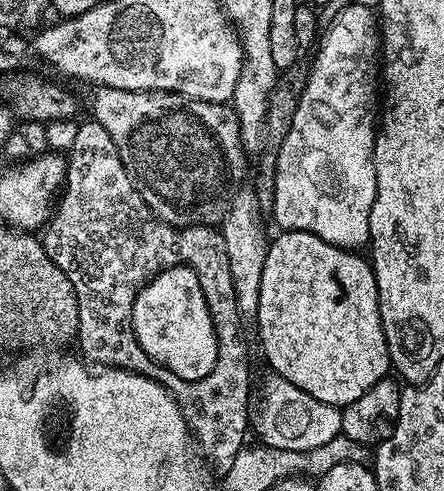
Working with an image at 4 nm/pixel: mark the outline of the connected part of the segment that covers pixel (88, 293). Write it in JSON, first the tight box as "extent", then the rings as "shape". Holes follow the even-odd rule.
{"extent":[42,122,250,470],"shape":[[[95,122],[81,123],[77,130],[77,137],[74,138],[74,144],[71,151],[66,156],[66,179],[62,185],[62,195],[59,197],[58,203],[55,205],[52,218],[46,225],[46,231],[42,236],[42,243],[46,254],[54,262],[54,266],[58,266],[66,274],[66,278],[70,278],[70,282],[74,286],[74,294],[78,298],[78,314],[80,315],[80,331],[78,333],[78,344],[80,340],[80,348],[83,359],[91,362],[96,366],[107,366],[110,368],[125,368],[128,372],[141,372],[143,376],[149,376],[151,380],[156,380],[159,384],[164,385],[169,392],[176,398],[176,405],[182,410],[184,421],[188,423],[191,435],[200,439],[200,448],[217,464],[221,470],[227,470],[235,456],[240,452],[241,448],[245,447],[244,431],[249,431],[250,428],[250,404],[248,408],[248,348],[244,345],[244,336],[240,332],[236,332],[242,325],[242,317],[238,310],[238,304],[234,298],[234,282],[230,282],[230,258],[226,254],[226,242],[222,238],[222,234],[215,227],[199,224],[198,226],[190,226],[189,228],[174,228],[170,224],[164,224],[153,216],[150,209],[146,206],[146,202],[142,202],[142,194],[138,194],[138,190],[132,184],[132,179],[126,174],[126,170],[122,166],[122,158],[118,158],[118,150],[114,146],[114,142],[110,138],[110,134]],[[184,265],[192,268],[201,283],[203,284],[206,306],[209,307],[210,318],[213,320],[213,326],[216,328],[217,336],[217,361],[214,363],[214,368],[210,374],[198,381],[184,381],[180,377],[176,377],[174,373],[169,372],[167,368],[161,367],[151,357],[144,352],[142,346],[139,345],[138,338],[135,337],[135,332],[132,329],[132,307],[134,306],[135,298],[139,294],[141,288],[147,282],[160,272],[167,270],[170,267],[178,267]]]}

